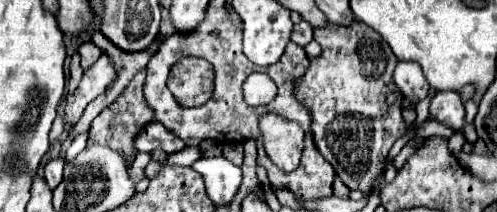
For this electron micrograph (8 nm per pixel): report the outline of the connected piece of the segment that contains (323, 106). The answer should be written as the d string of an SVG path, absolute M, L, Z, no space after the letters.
M353 20L347 26L329 22L323 28L315 28L313 38L321 44L321 56L309 58L307 72L295 80L295 96L311 114L311 132L313 132L313 140L319 154L335 168L337 176L351 190L361 190L365 192L365 196L371 194L373 180L383 170L383 160L387 158L391 146L399 138L411 132L417 138L431 138L431 136L449 138L453 134L451 128L445 128L443 124L437 124L435 120L425 120L419 126L405 124L401 116L403 96L401 96L401 90L393 82L393 70L399 60L393 56L389 44L377 32L373 32L373 28L369 28L367 24L361 24L359 20Z

